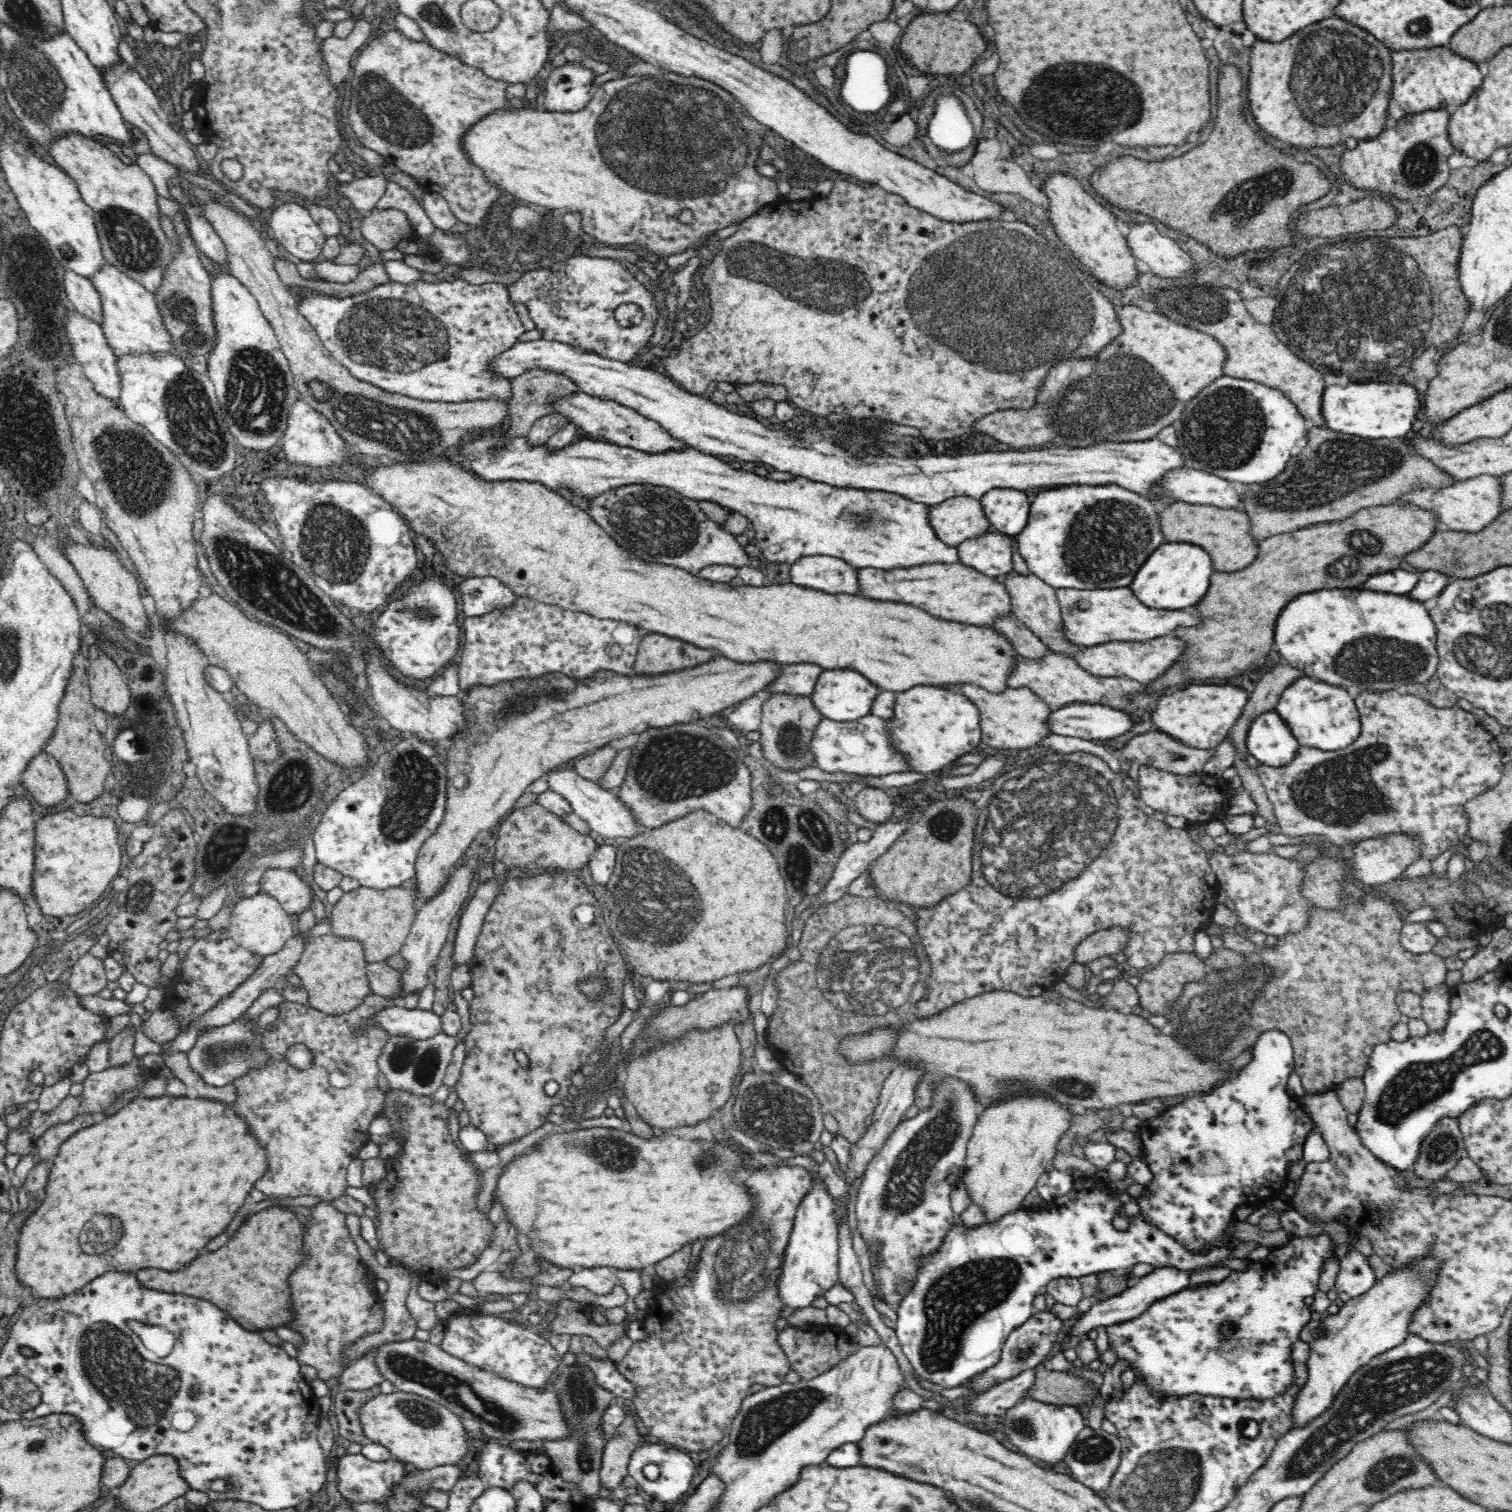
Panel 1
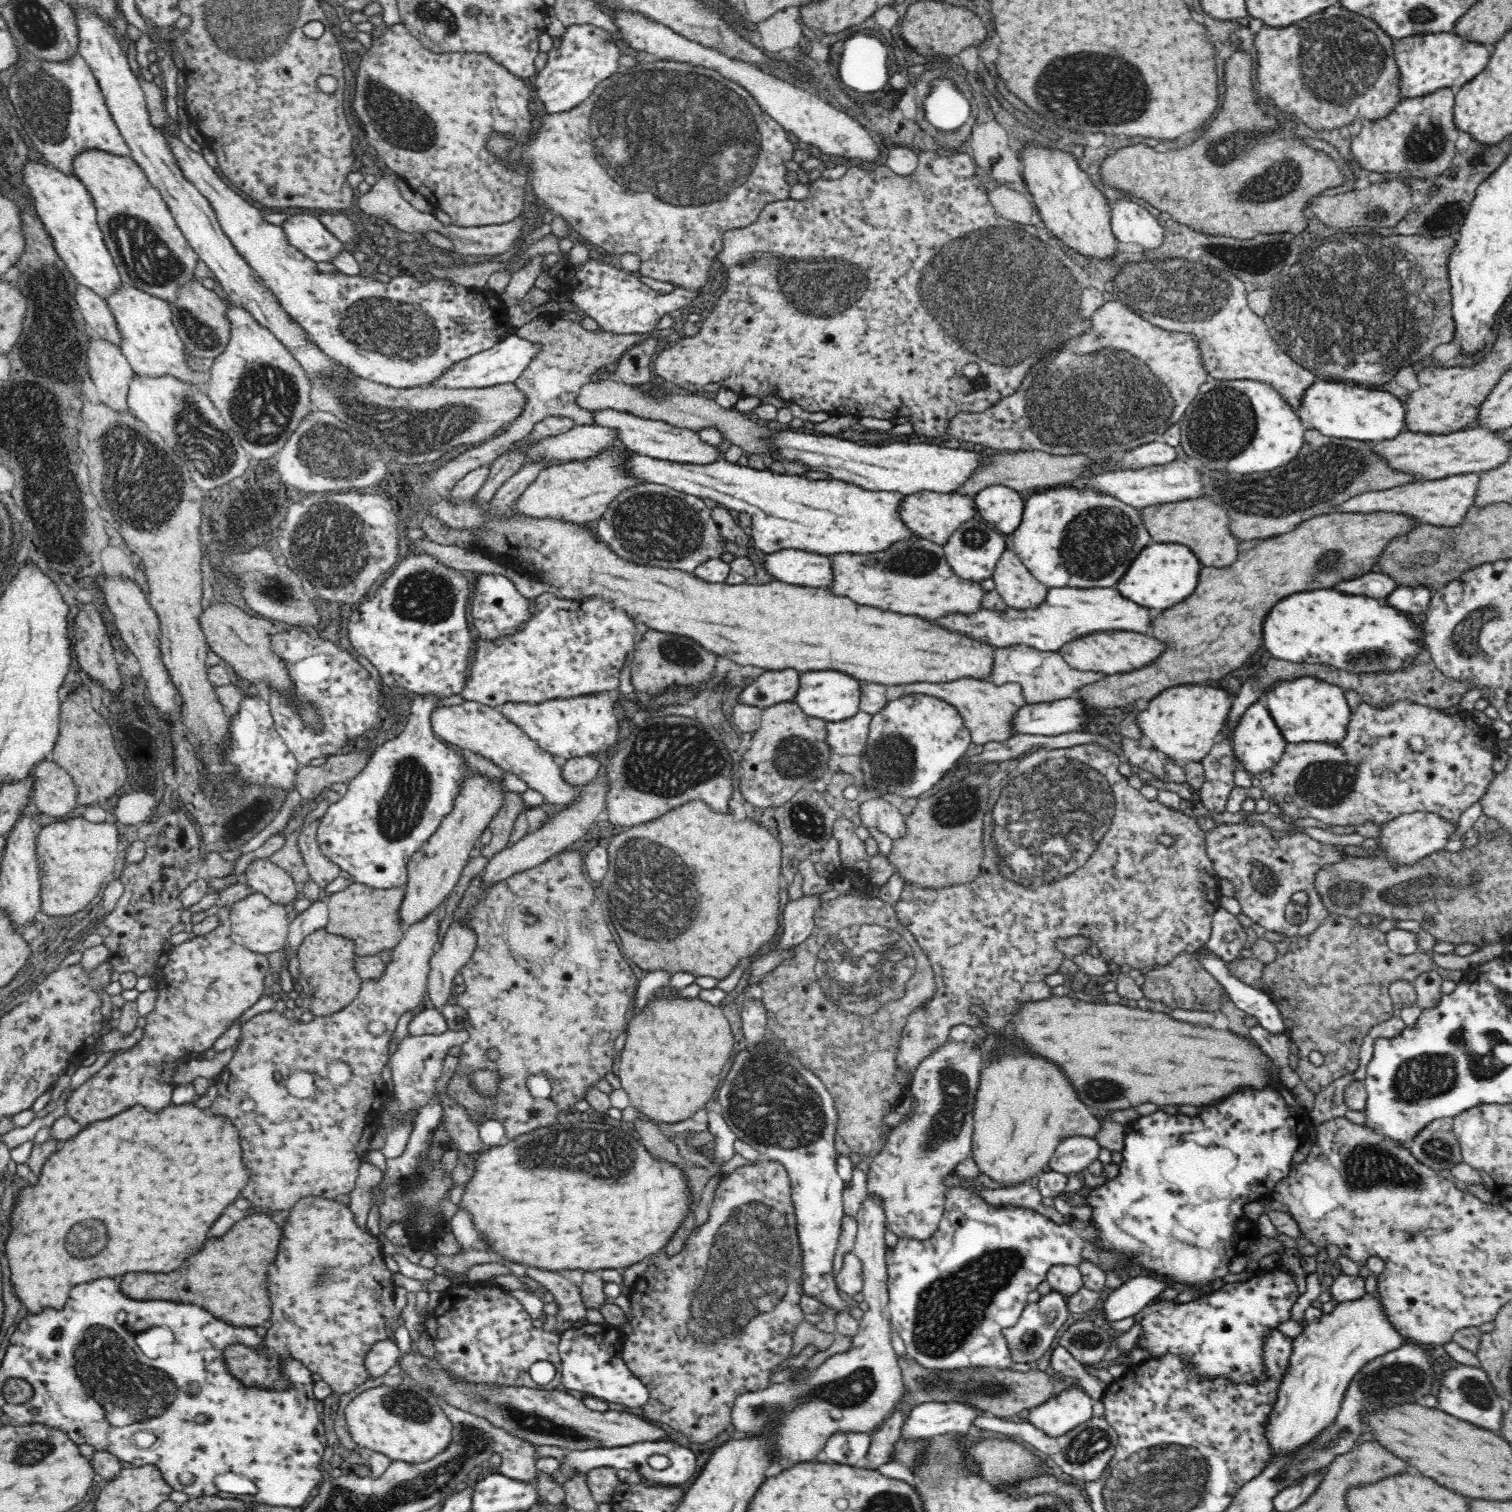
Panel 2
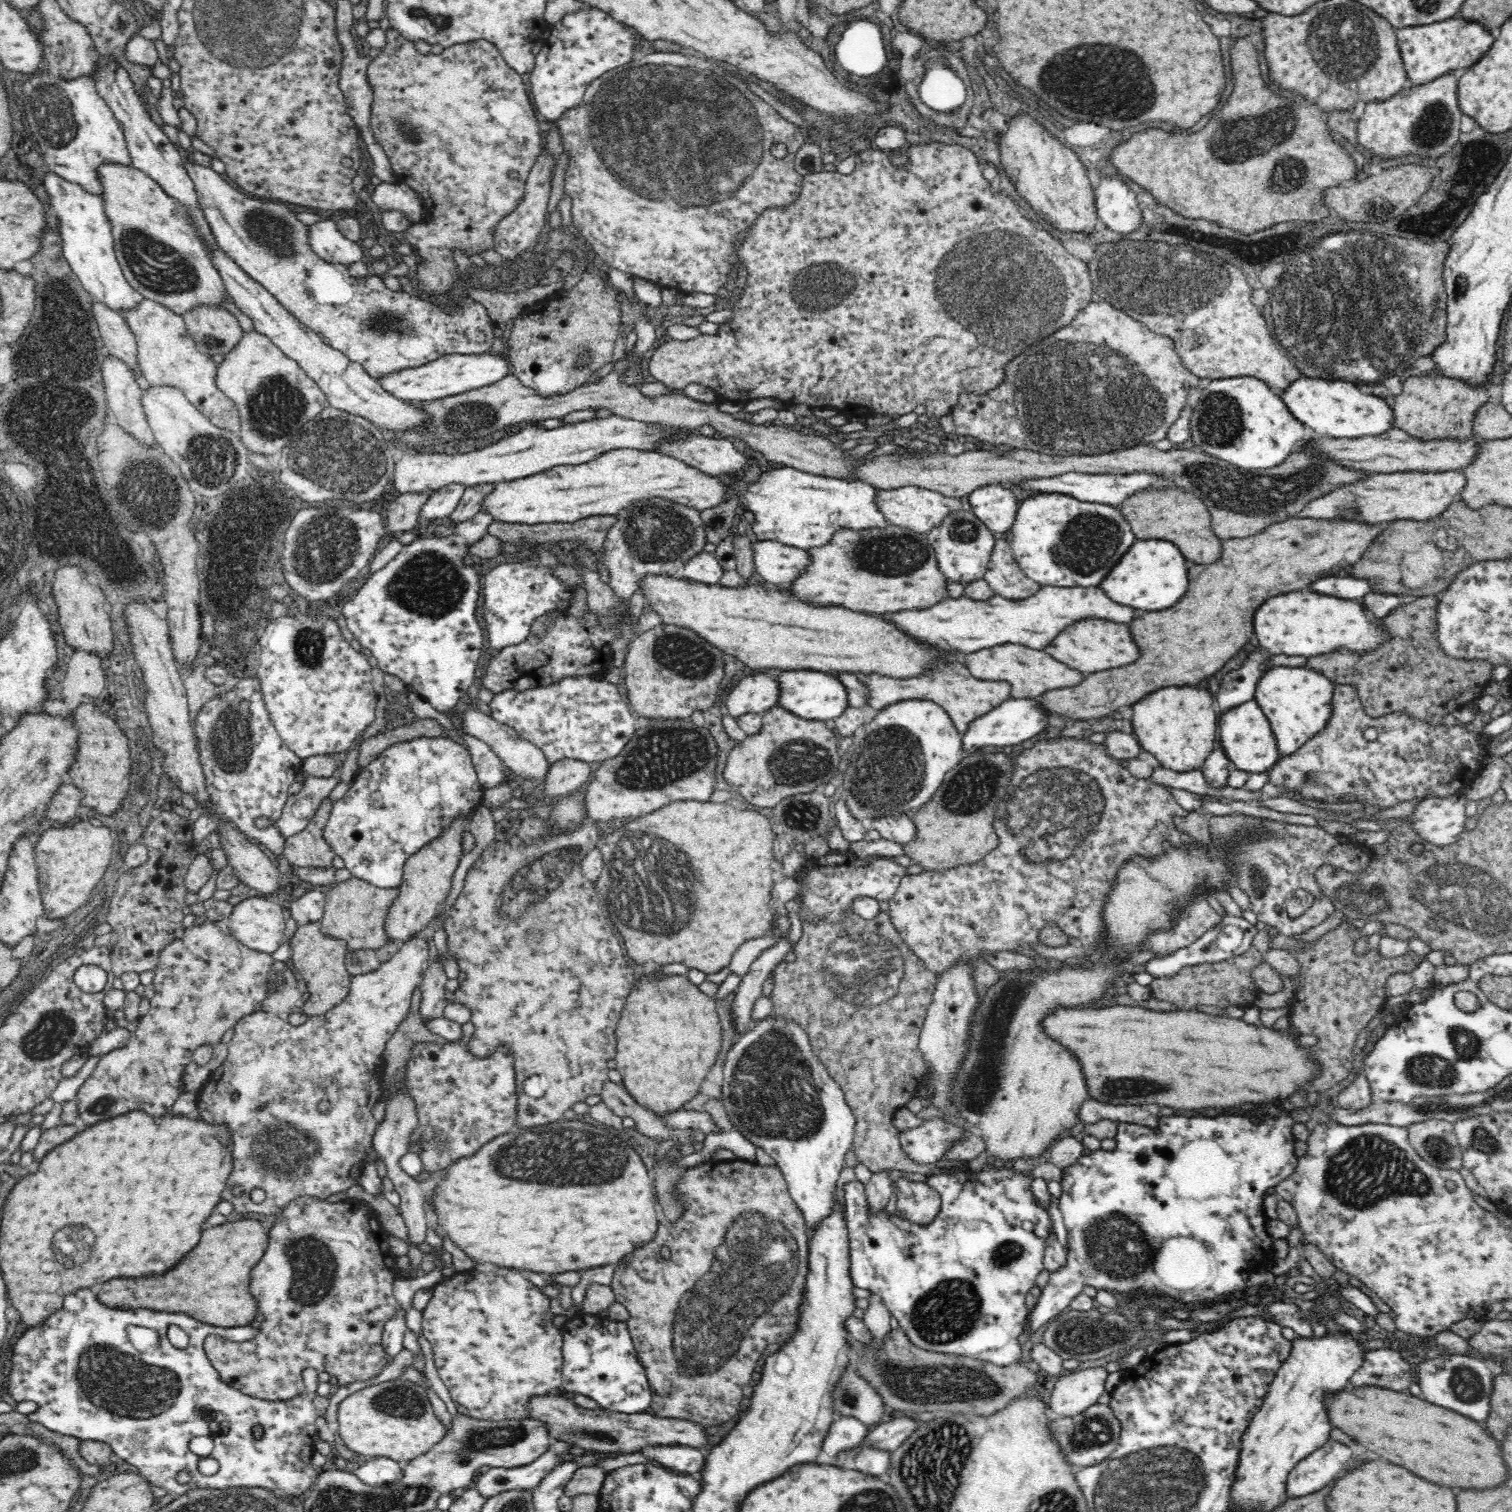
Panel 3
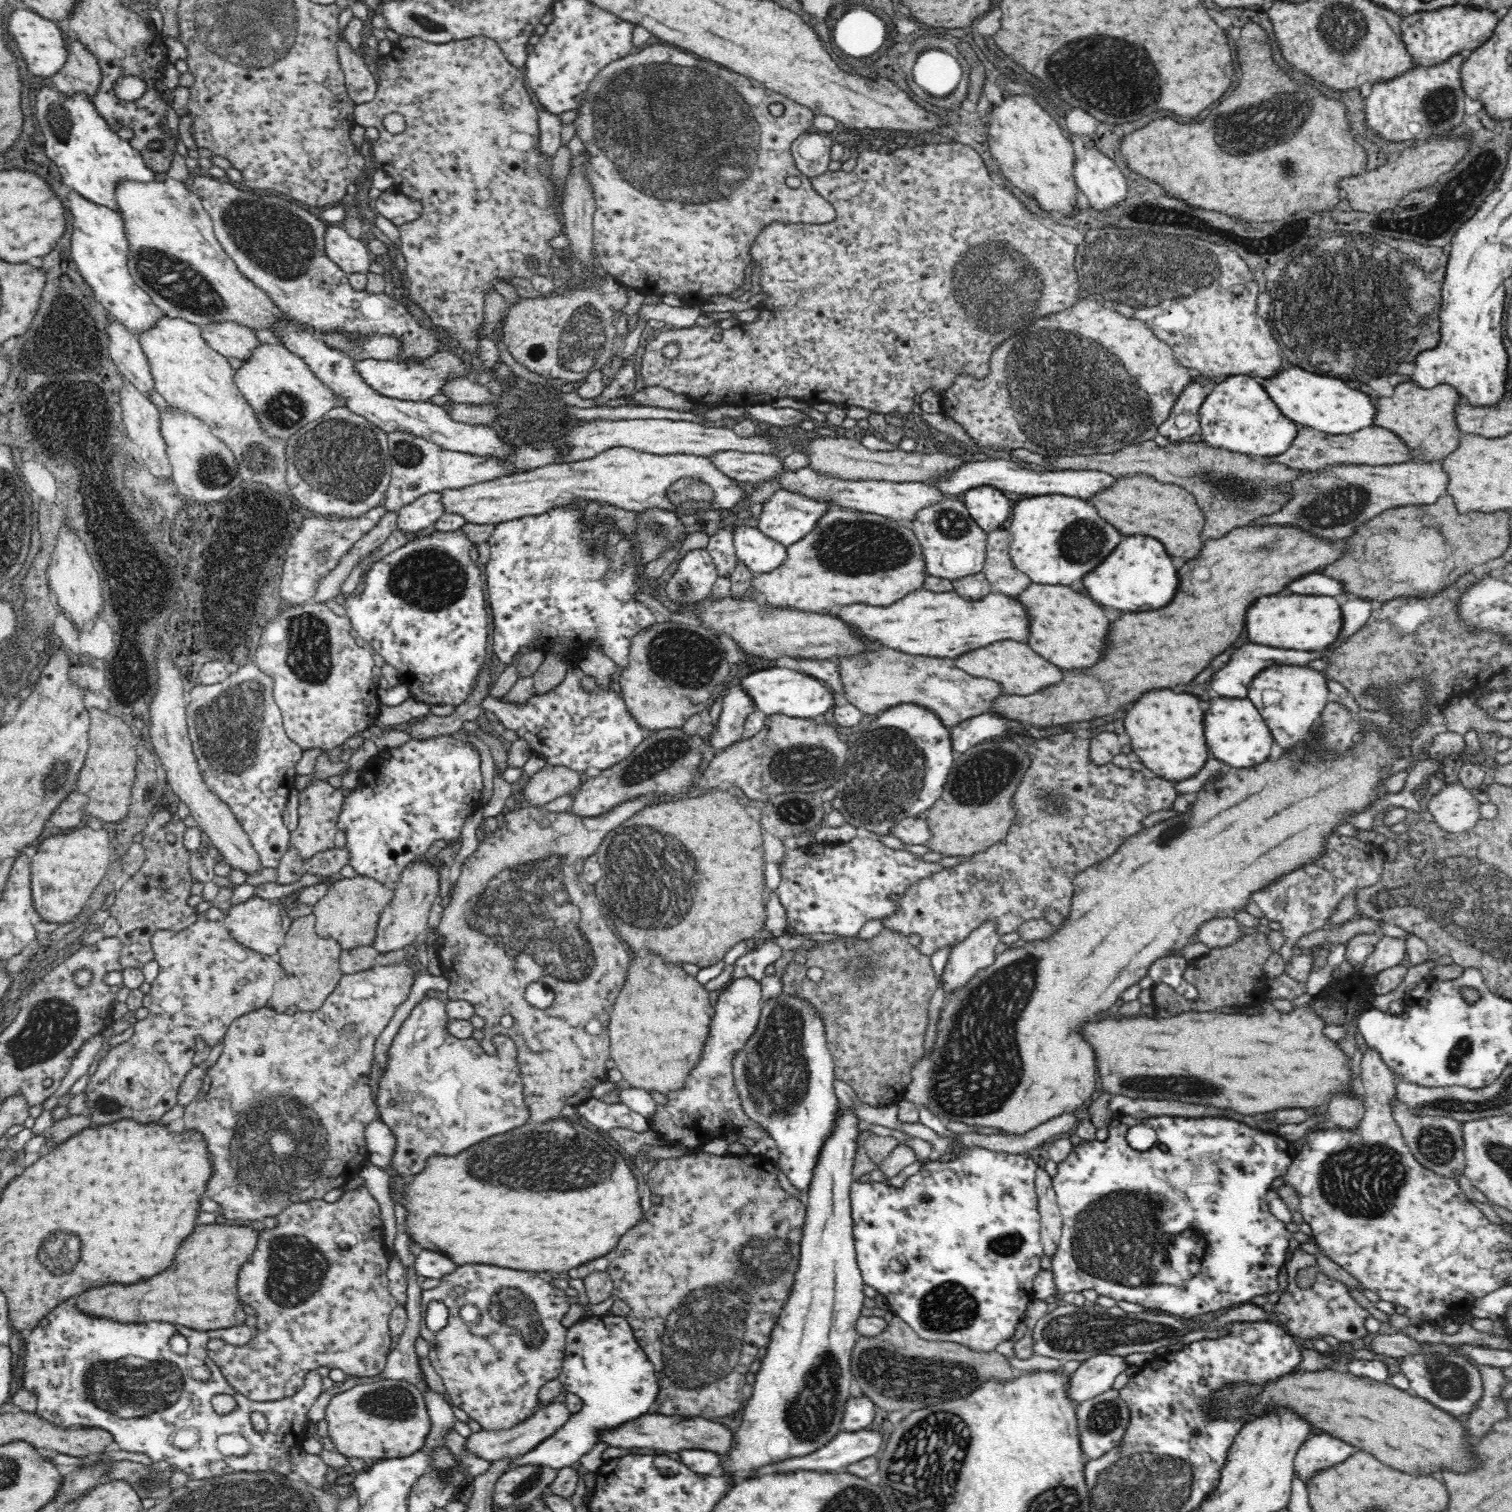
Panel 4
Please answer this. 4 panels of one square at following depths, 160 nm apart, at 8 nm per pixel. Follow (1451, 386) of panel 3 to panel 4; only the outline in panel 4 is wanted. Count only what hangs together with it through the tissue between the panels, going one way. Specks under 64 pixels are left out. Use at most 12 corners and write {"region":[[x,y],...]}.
{"region":[[1409,381],[1375,398],[1374,425],[1416,462],[1439,462],[1461,434],[1459,396]]}

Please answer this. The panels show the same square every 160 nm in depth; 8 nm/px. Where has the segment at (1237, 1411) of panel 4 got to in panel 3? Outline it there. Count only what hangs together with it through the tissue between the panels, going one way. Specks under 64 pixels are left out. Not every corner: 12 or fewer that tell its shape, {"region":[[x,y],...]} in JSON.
{"region":[[1374,1384],[1325,1392],[1332,1427],[1436,1484],[1502,1480],[1483,1424]]}

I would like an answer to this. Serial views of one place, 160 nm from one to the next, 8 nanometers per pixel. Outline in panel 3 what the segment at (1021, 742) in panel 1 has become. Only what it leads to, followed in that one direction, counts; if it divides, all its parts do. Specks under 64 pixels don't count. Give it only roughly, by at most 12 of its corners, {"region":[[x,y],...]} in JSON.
{"region":[[960,662],[910,678],[856,674],[881,711],[931,700],[960,733],[1010,697],[1005,681],[970,676]]}

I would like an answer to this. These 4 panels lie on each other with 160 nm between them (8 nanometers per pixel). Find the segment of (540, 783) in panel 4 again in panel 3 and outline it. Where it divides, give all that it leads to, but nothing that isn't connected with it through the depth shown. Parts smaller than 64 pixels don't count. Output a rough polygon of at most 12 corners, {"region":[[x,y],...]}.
{"region":[[562,759],[543,778],[546,803],[584,787],[587,762]]}

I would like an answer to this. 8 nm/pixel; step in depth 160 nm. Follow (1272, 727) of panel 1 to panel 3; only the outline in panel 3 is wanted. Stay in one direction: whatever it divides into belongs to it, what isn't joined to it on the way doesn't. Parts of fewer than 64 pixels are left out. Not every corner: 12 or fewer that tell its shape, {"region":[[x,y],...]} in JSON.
{"region":[[1255,699],[1218,716],[1220,747],[1238,770],[1277,762],[1270,721]]}

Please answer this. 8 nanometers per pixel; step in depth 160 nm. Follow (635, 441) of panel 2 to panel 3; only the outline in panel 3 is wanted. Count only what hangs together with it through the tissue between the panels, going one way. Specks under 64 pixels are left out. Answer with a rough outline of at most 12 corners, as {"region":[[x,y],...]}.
{"region":[[688,434],[656,451],[714,476],[739,476],[750,454],[732,439]]}

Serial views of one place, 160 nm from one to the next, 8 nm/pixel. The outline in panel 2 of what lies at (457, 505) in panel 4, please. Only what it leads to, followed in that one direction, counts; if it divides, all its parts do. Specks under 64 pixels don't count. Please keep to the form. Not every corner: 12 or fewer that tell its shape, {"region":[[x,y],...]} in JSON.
{"region":[[616,444],[544,467],[508,513],[580,525],[651,483]]}

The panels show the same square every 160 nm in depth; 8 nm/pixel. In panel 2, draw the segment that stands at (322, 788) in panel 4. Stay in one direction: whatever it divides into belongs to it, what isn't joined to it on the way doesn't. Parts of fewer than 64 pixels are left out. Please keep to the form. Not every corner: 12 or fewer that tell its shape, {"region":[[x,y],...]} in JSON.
{"region":[[319,820],[297,834],[295,848],[310,877],[321,888],[341,868],[322,853]]}

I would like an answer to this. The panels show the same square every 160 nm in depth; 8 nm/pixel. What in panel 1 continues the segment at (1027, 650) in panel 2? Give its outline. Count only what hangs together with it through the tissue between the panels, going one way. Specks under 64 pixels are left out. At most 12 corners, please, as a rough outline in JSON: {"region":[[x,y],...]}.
{"region":[[1016,654],[1010,688],[1050,711],[1071,702],[1122,707],[1142,686],[1093,676],[1068,655]]}

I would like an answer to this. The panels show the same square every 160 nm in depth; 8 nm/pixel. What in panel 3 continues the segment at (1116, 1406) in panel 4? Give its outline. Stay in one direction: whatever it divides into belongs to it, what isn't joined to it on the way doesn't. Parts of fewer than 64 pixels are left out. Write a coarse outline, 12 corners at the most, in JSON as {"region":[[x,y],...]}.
{"region":[[1110,1403],[1050,1425],[1072,1466],[1098,1464],[1118,1446]]}

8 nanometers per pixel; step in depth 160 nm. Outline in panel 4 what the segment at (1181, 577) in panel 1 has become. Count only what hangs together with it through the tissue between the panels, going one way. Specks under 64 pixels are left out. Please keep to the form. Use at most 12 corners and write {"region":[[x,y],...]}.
{"region":[[1126,536],[1082,586],[1100,606],[1148,612],[1178,578],[1158,540]]}

